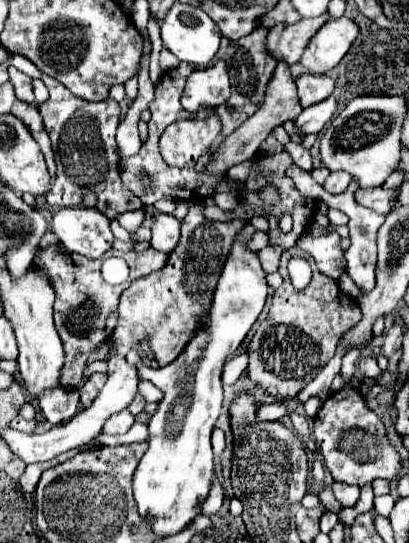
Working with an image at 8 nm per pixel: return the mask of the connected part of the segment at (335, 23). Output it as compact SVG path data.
M341 17L325 23L309 41L301 63L309 73L327 73L351 49L359 35L359 25L353 19Z

